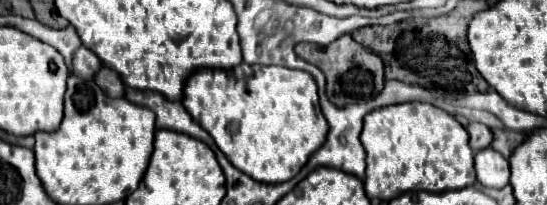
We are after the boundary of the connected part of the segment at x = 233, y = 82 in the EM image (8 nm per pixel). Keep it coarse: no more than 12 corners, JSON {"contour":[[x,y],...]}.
{"contour":[[197,69],[183,105],[261,183],[329,131],[299,69]]}

